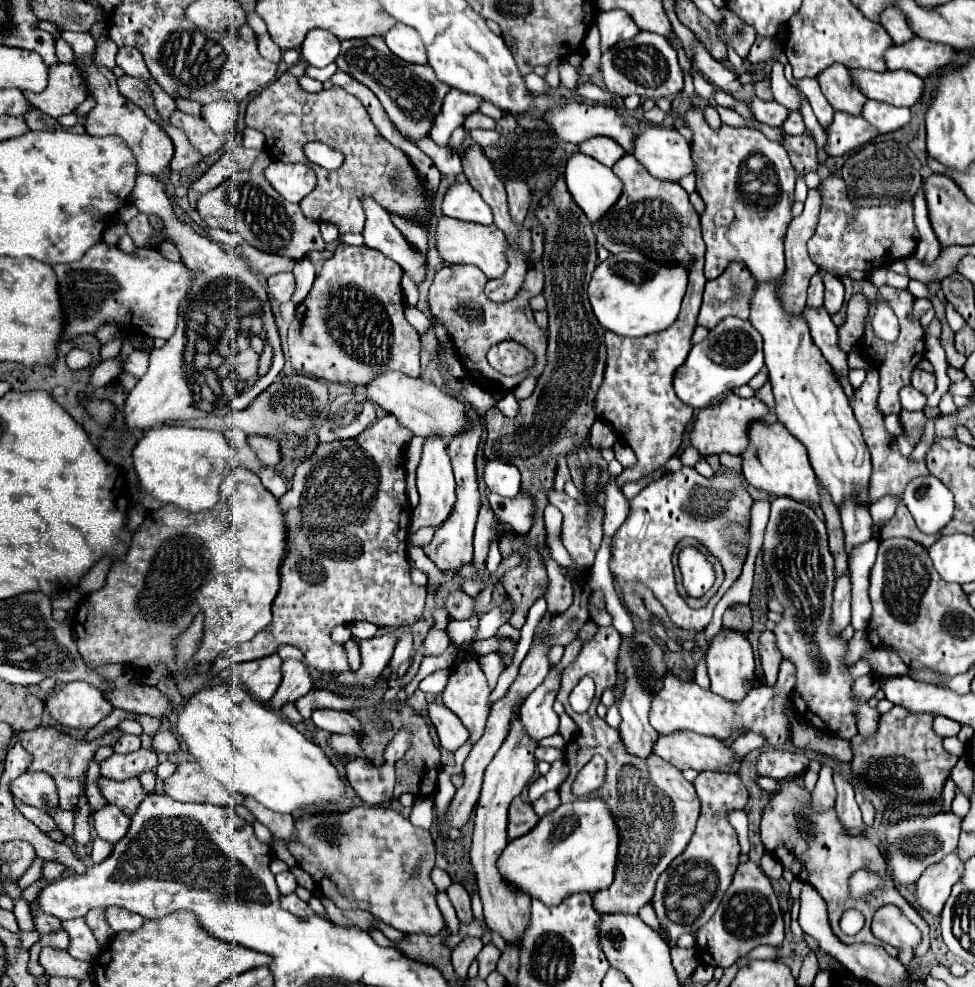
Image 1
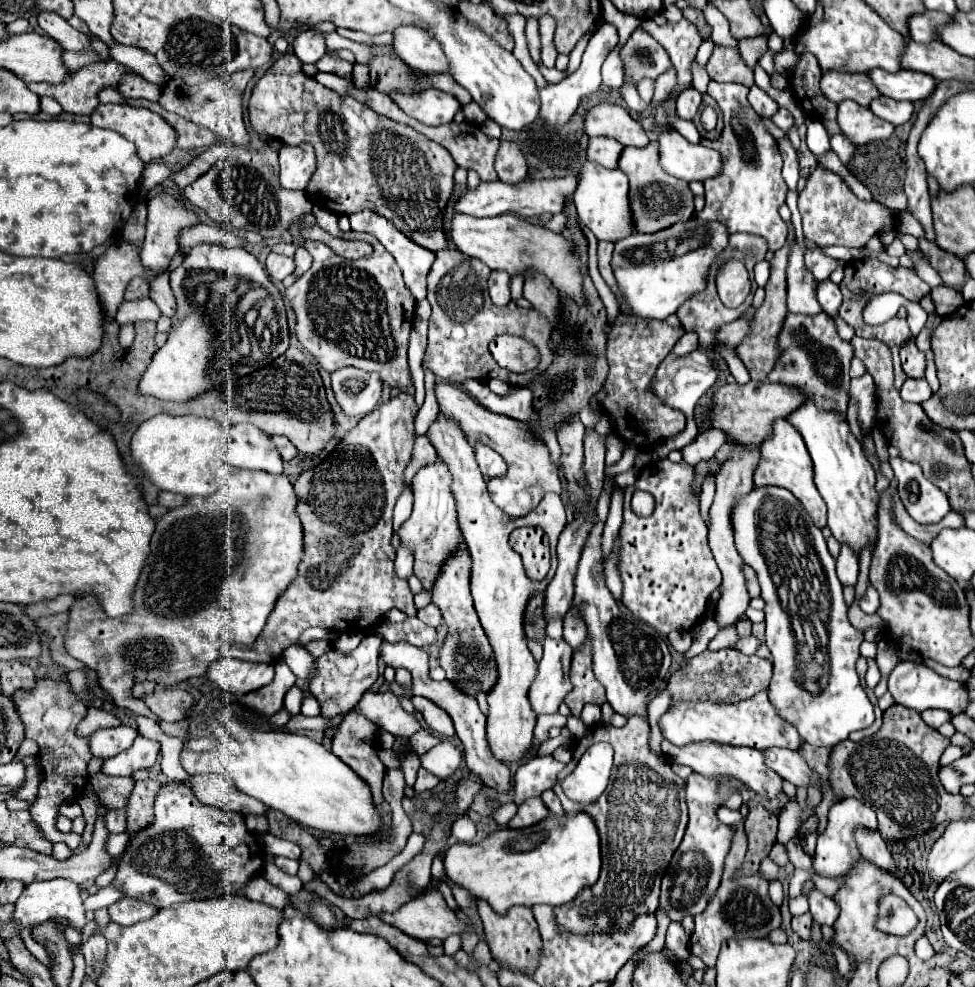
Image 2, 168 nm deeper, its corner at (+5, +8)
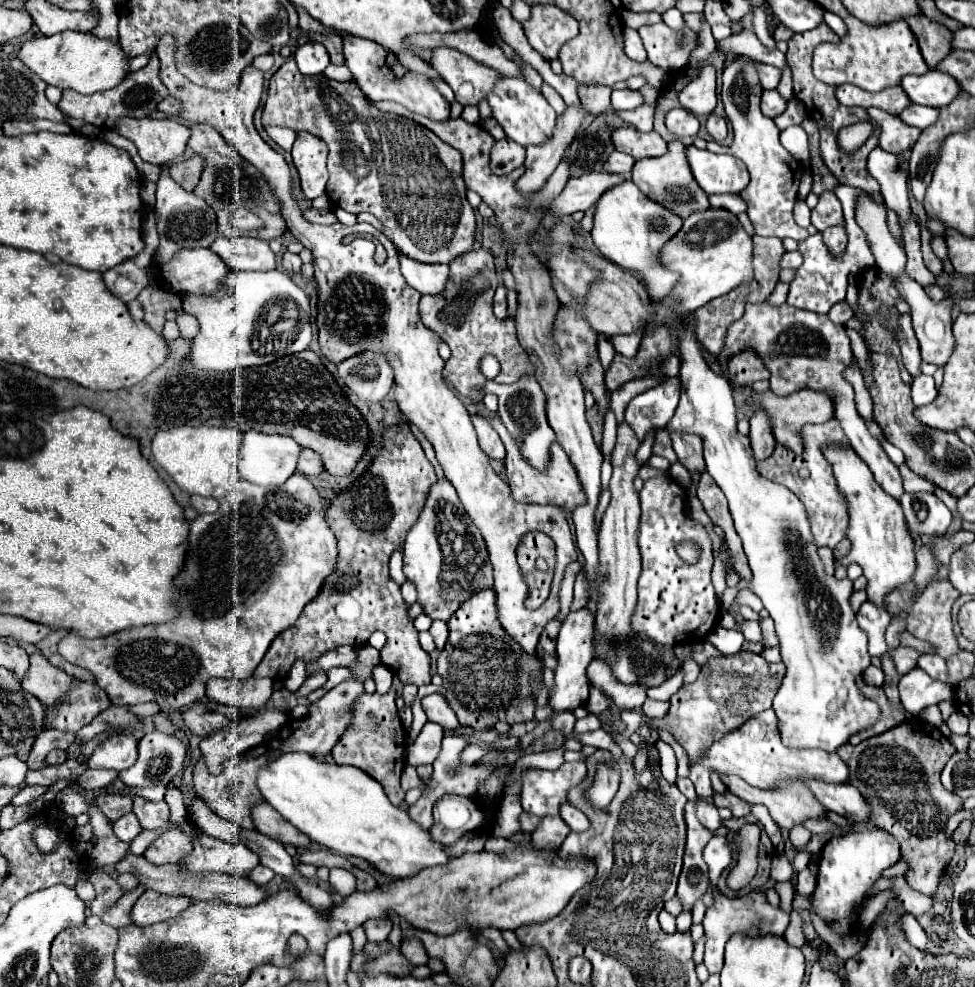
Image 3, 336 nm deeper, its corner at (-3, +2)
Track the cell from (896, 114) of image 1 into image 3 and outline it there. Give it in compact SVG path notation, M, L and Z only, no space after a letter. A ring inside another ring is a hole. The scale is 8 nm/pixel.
M908 105L898 117L900 117L906 125L912 125L912 127L918 127L918 129L926 129L928 125L936 123L936 115L938 115L938 109L934 109L934 107Z

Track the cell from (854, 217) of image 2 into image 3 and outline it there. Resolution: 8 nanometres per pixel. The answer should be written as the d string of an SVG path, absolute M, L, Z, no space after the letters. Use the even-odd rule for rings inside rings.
M824 191L820 195L820 201L818 205L812 209L812 225L822 233L824 229L828 227L834 227L834 225L840 225L840 227L846 227L846 221L844 221L844 213L842 213L842 205L838 201L838 197L832 193L832 191Z

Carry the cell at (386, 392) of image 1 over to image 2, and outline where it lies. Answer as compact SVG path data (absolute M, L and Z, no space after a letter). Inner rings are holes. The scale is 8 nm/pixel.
M438 383L436 397L438 397L440 411L448 413L460 421L470 445L474 445L476 439L482 439L494 451L498 451L502 455L502 459L506 461L506 465L508 465L506 477L488 481L490 497L502 511L506 511L512 517L521 517L538 506L544 493L548 493L548 491L558 493L558 469L552 463L548 447L542 441L536 441L536 437L532 437L532 433L528 433L528 423L516 421L506 415L490 413L486 407L476 403L464 389L460 389L458 385L452 385L452 383Z

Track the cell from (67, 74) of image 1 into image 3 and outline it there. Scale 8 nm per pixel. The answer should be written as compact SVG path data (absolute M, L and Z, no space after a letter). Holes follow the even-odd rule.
M152 55L146 67L128 73L124 77L124 81L120 81L116 87L112 87L108 91L98 91L98 93L92 93L92 95L82 95L82 93L66 89L62 93L62 99L60 99L58 107L60 107L60 111L64 111L66 117L82 119L86 123L92 123L92 125L98 125L98 127L104 127L104 129L112 129L112 125L120 117L136 117L136 119L148 117L148 113L154 111L156 105L168 95L164 83L158 77L158 71L160 71L160 61L158 61L156 55Z

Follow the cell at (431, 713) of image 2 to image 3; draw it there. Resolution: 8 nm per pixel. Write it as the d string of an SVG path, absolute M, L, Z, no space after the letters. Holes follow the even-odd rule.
M434 693L434 695L424 697L422 699L422 707L424 707L428 719L438 723L446 731L458 731L460 729L460 721L456 719L454 711L448 707L448 703L446 703L446 699L442 695Z

